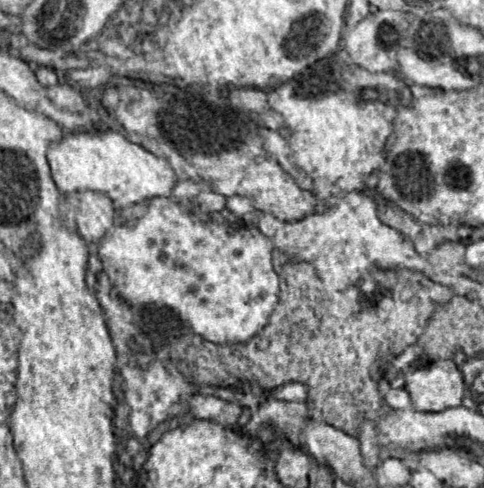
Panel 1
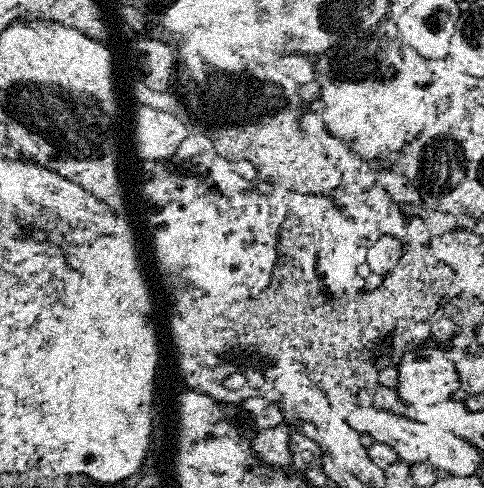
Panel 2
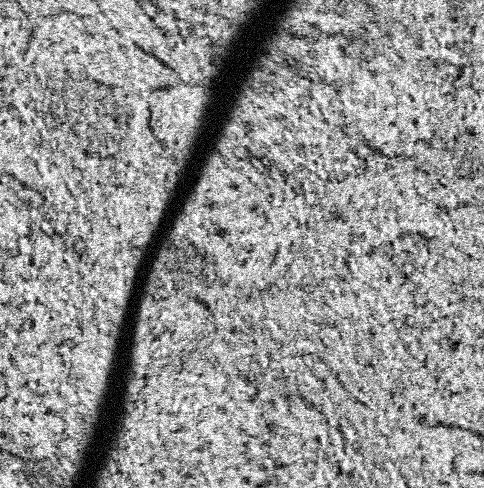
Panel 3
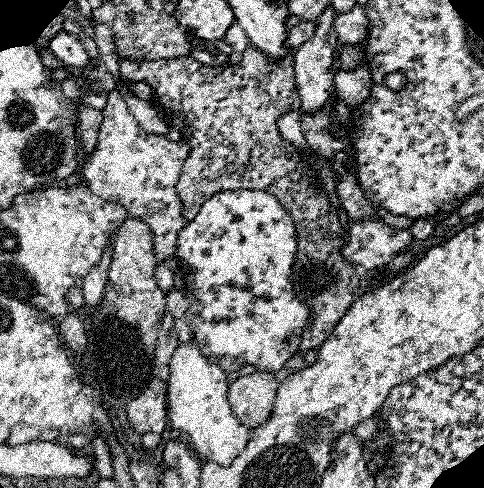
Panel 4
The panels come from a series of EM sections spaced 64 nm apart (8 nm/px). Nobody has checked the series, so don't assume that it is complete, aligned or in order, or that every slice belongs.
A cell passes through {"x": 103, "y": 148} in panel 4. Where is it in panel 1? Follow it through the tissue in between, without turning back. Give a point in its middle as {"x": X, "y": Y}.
{"x": 349, "y": 243}

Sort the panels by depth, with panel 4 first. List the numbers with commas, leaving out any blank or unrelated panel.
4, 1, 3, 2

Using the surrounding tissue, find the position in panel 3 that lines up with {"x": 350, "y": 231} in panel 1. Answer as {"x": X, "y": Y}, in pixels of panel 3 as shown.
{"x": 387, "y": 198}

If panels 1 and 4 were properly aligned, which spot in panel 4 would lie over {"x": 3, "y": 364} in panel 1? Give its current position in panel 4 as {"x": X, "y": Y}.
{"x": 426, "y": 387}

